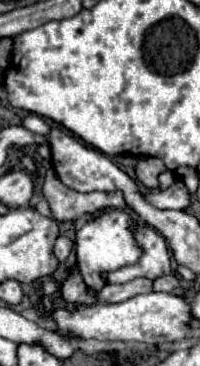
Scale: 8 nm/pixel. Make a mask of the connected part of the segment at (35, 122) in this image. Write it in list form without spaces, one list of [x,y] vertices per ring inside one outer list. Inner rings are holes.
[[[35,114],[23,118],[23,126],[35,134],[49,134],[49,130],[51,130],[51,126],[41,116],[35,116]]]

